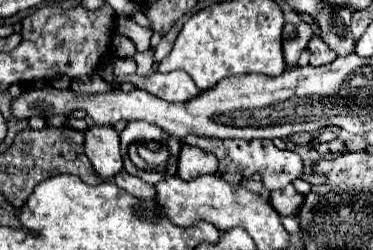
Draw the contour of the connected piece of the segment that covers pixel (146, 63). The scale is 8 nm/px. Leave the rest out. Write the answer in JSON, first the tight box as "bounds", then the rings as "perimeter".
{"bounds":[133,47,154,76],"perimeter":[[[150,47],[150,49],[146,52],[140,53],[136,52],[133,59],[137,65],[137,74],[140,76],[145,76],[148,74],[154,63],[153,59],[154,49]]]}

